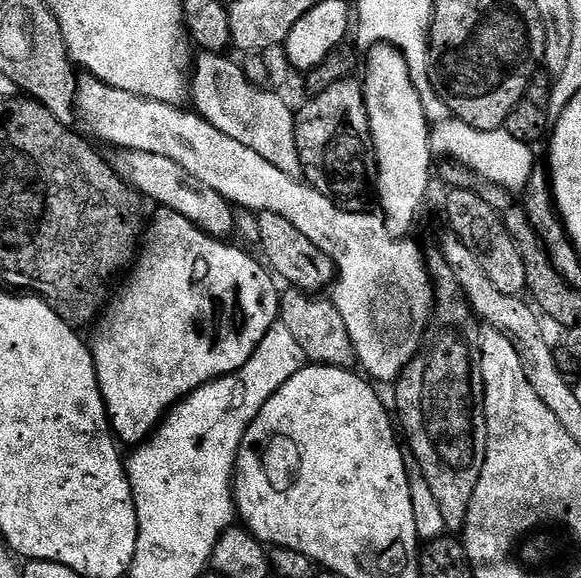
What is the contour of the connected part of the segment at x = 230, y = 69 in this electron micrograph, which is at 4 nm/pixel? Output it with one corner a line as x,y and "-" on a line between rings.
202,51
198,53
198,62
192,65
192,101
194,97
193,108
198,116
204,118
208,123
212,123
212,127
216,127
216,131
224,131
224,135
228,135
228,139
236,139
236,143
244,143
244,147
248,147
252,151
256,151
256,155
268,159
268,163
272,163
272,167
280,167
280,171
284,171
284,175
289,177
301,178
304,170
302,168
302,160
298,154
296,147
296,135
294,134
294,118
295,110
290,110
290,105
282,97
277,97
269,88
257,89
252,82
246,78
246,73
234,61
229,61
229,56
220,53
209,53

